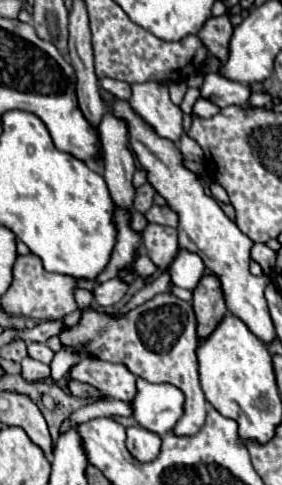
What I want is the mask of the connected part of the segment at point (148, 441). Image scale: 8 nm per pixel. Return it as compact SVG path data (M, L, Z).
M141 426L127 428L127 448L139 462L151 462L161 450L161 438Z

